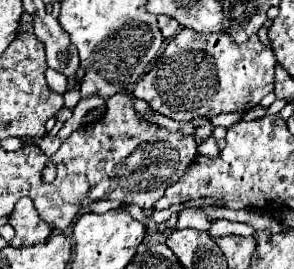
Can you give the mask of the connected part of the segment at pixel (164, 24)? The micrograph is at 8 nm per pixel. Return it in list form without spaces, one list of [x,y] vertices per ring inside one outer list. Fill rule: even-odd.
[[[157,16],[157,20],[159,20],[159,28],[165,38],[173,38],[181,30],[181,26],[171,16]]]

